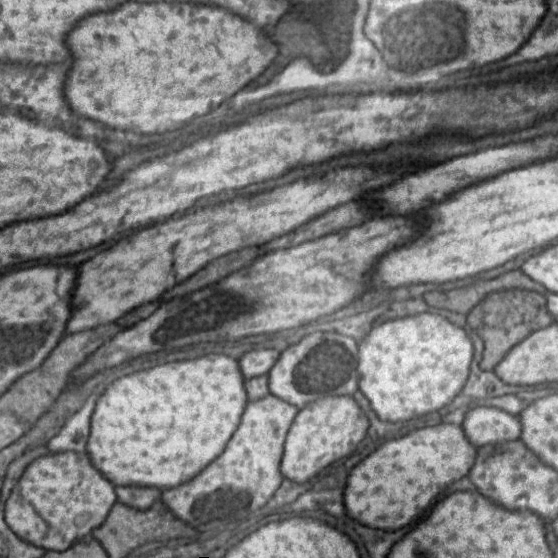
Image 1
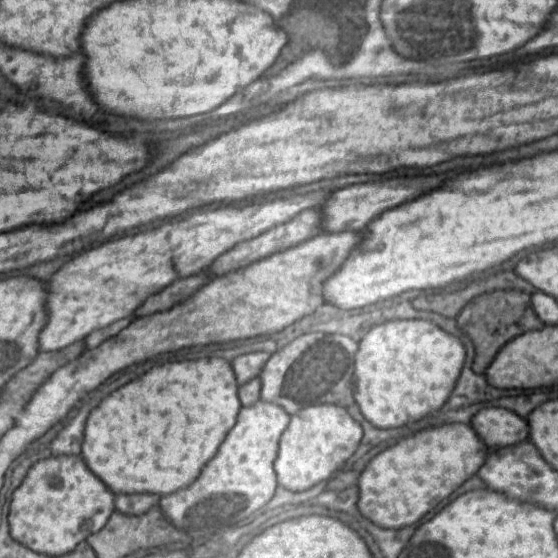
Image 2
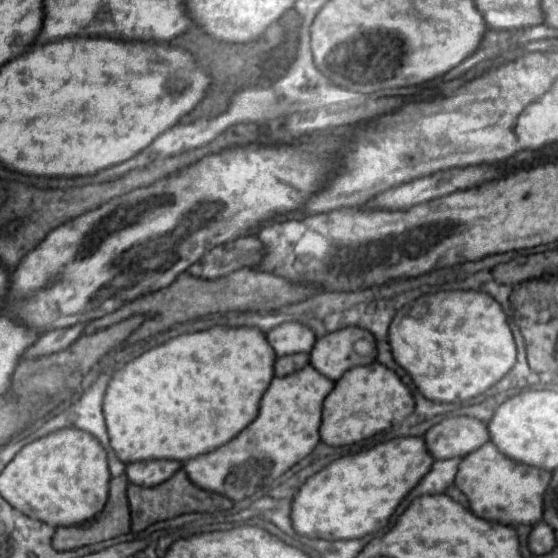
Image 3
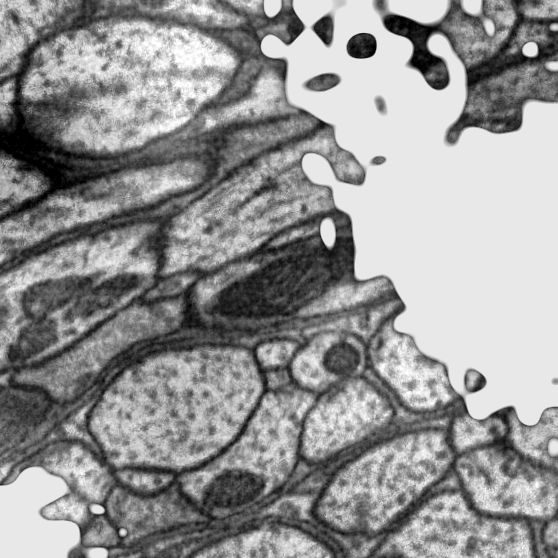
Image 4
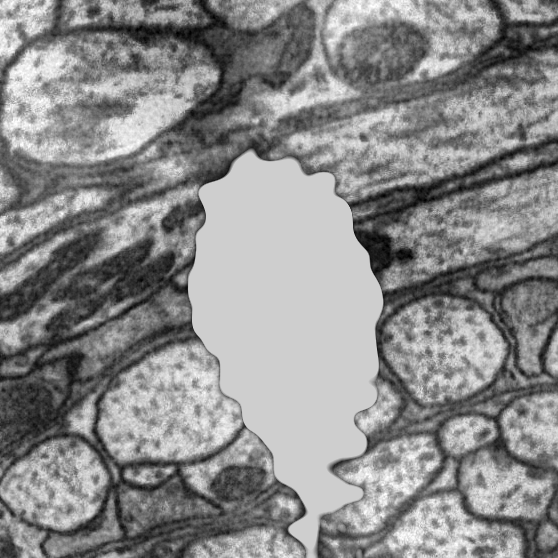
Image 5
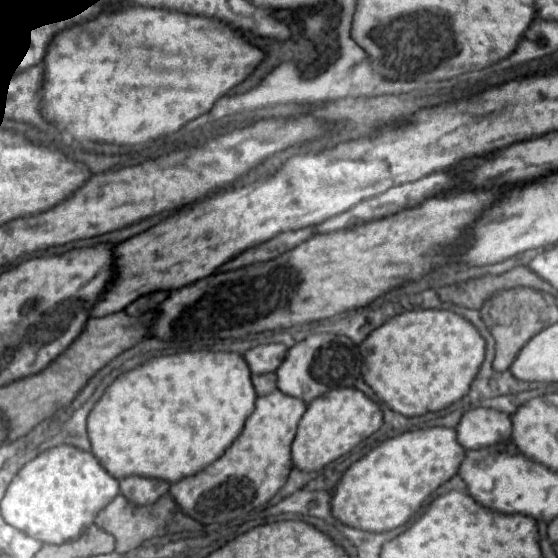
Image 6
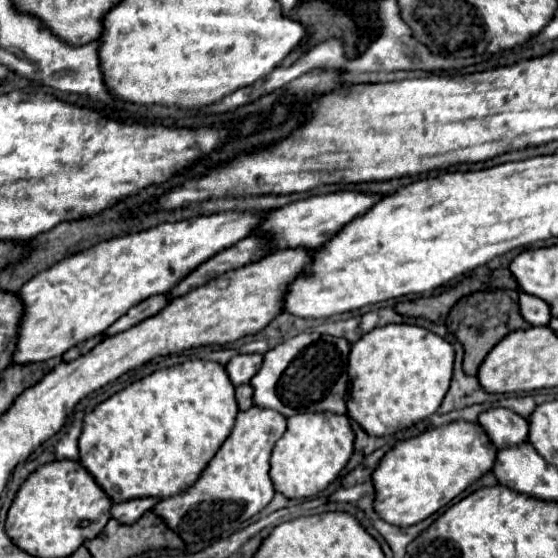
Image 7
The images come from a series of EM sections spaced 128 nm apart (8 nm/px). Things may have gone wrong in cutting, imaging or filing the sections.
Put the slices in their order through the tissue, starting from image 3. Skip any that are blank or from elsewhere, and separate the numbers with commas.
3, 5, 4, 6, 1, 2, 7

